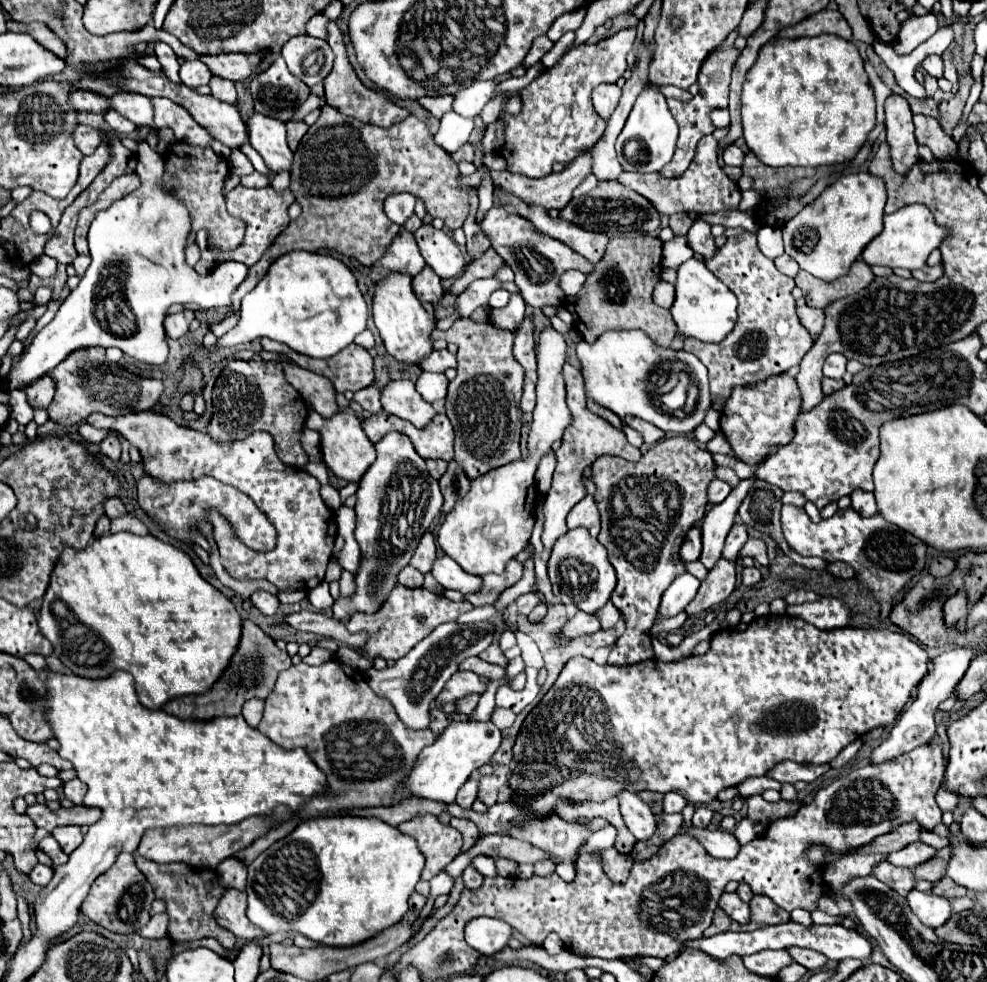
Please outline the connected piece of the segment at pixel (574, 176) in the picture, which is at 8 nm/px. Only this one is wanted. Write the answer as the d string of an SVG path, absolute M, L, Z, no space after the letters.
M593 146L589 150L583 150L579 154L579 158L573 158L567 164L567 168L563 172L559 172L559 174L547 174L543 178L533 180L533 178L527 178L527 176L521 176L521 174L513 174L513 172L491 172L491 180L493 180L493 184L499 184L505 192L511 192L511 194L523 198L525 202L539 204L539 206L543 206L547 210L549 208L561 210L561 208L565 208L569 204L571 192L591 174L591 164L593 164Z

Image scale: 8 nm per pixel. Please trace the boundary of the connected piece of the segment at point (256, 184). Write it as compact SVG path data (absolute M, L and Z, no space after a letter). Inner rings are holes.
M253 172L249 176L241 176L241 184L247 186L247 188L263 188L269 184L269 178L259 174L259 172Z

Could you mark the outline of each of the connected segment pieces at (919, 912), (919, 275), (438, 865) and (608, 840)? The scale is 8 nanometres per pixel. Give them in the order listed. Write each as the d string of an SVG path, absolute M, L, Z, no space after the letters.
M911 890L907 894L907 904L911 908L911 912L929 928L941 926L943 922L947 922L947 918L951 916L951 906L945 898L935 896L931 892L919 892L919 890Z
M925 264L923 268L919 268L919 270L913 272L913 278L917 278L919 282L933 282L941 274L943 274L943 264L937 264L937 266L927 266Z
M433 814L415 816L399 824L397 828L403 834L411 834L413 838L417 838L419 848L427 858L421 874L423 880L431 880L433 876L437 876L449 862L453 862L453 858L461 852L463 846L461 832L449 824L441 824L439 818Z
M605 826L603 830L595 832L587 839L587 846L581 848L579 855L601 848L615 848L615 842L617 842L617 830L613 826Z

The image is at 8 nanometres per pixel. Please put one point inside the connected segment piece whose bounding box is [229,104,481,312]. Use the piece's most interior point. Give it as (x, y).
(343, 170)

